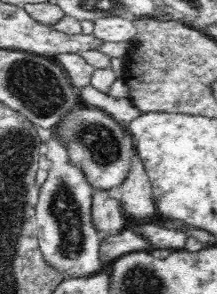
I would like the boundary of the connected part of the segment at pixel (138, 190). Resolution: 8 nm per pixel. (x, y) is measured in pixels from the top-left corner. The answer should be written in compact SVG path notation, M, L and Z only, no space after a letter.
M136 152L131 163L131 171L125 183L121 185L120 206L125 209L127 215L131 215L137 221L156 222L159 215L152 185L143 162Z

